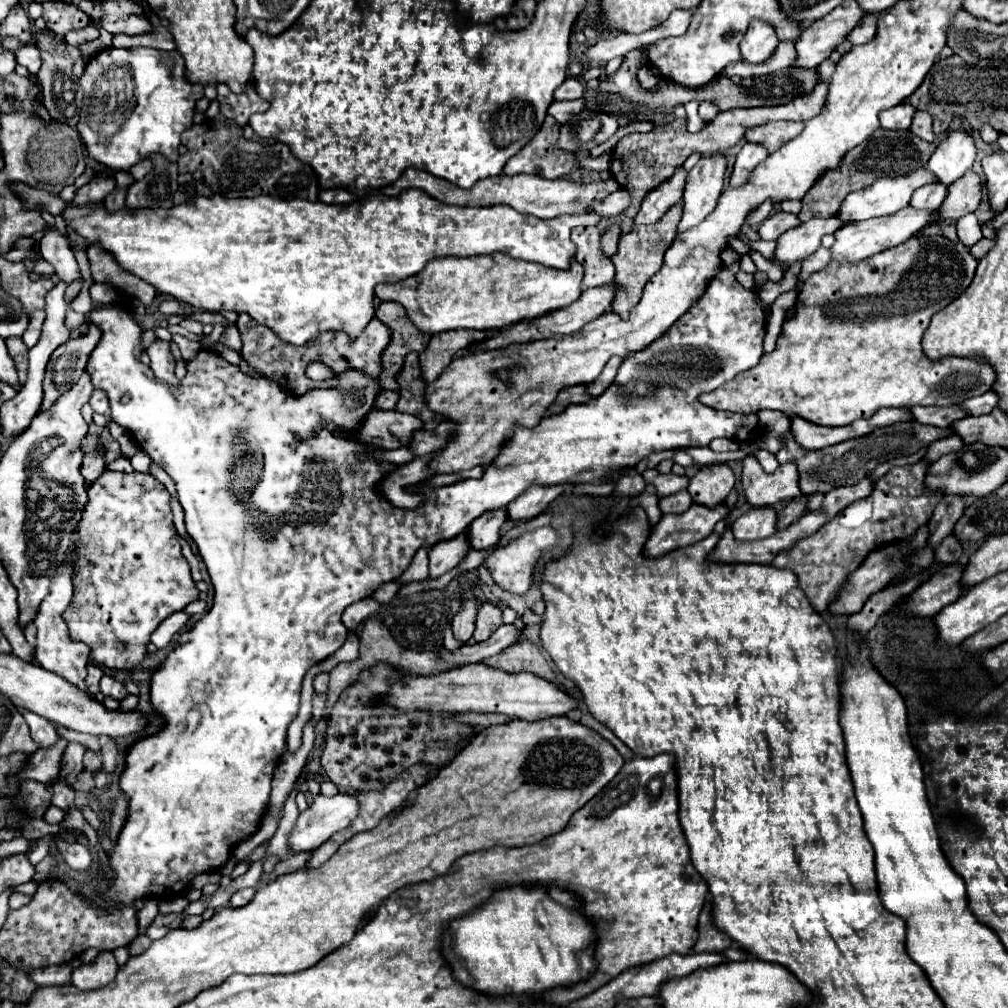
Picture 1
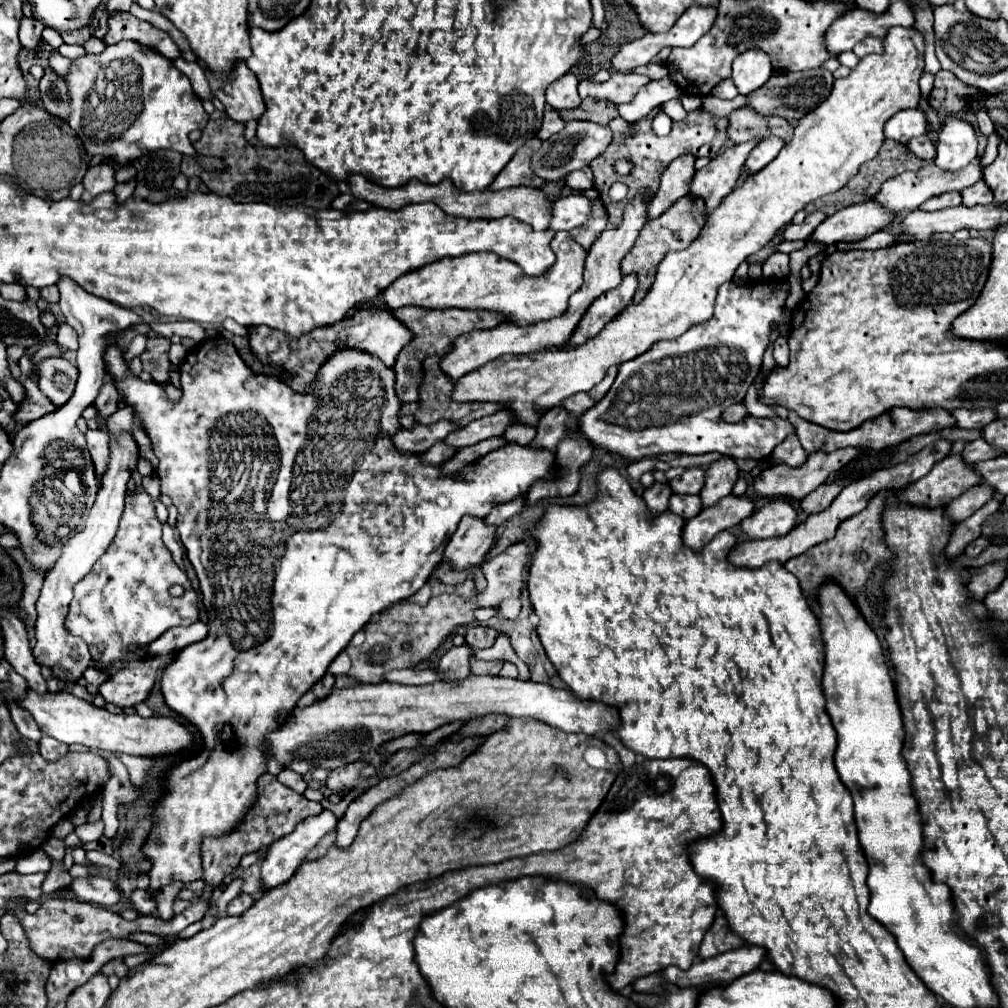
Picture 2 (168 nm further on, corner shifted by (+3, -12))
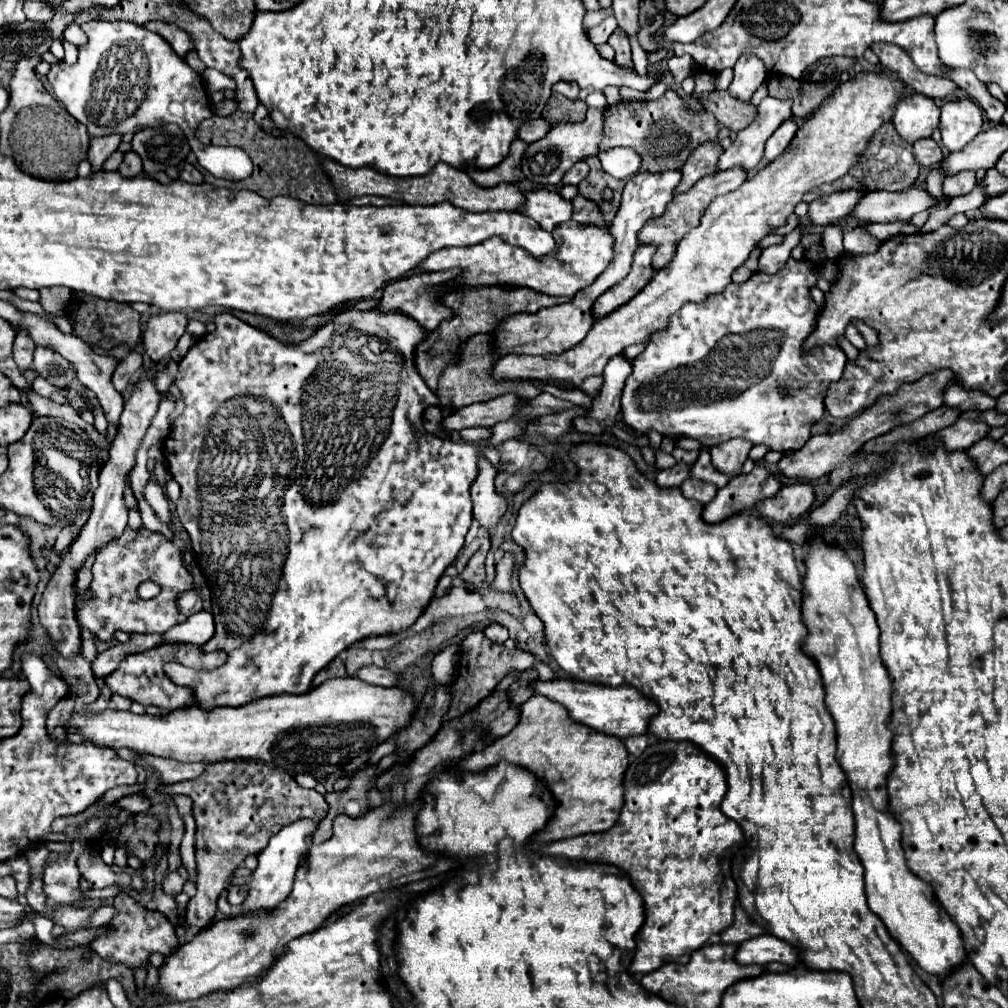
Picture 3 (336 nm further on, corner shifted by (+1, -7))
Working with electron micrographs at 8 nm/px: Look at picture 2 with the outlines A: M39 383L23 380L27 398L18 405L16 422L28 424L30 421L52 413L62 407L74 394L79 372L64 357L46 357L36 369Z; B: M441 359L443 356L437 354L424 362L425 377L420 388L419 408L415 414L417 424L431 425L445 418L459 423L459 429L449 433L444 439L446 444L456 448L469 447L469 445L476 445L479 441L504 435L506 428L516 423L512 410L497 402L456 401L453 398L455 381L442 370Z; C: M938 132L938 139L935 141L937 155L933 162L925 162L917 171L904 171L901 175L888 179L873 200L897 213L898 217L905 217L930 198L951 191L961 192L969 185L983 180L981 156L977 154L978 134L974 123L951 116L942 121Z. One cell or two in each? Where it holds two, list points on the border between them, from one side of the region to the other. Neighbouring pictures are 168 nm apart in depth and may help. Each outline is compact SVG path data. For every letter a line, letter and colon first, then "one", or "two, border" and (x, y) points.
A: two, border (37, 383), (37, 386), (56, 408)
B: two, border (503, 407), (491, 414), (475, 418), (460, 426)
C: two, border (977, 155), (965, 166), (955, 171), (945, 170), (932, 162)

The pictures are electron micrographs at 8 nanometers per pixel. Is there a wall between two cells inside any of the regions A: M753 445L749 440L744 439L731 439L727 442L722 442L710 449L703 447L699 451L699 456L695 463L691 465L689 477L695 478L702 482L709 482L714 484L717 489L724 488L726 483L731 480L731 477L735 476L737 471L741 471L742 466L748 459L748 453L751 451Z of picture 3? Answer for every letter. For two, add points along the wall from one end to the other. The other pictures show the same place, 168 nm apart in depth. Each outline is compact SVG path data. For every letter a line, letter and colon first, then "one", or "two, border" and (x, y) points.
A: two, border (709, 449), (710, 462), (719, 471), (730, 477)

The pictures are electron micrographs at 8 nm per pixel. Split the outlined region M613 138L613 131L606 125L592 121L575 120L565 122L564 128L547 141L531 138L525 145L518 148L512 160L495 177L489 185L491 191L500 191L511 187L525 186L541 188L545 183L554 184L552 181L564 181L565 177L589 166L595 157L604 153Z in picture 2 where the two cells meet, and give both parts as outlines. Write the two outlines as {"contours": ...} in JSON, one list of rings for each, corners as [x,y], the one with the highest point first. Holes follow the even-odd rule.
{"contours":[[[[583,120],[565,122],[564,128],[559,133],[542,142],[542,146],[535,151],[530,167],[534,175],[546,183],[554,184],[552,181],[558,181],[558,179],[562,182],[573,171],[589,166],[595,157],[604,153],[612,142],[612,138],[613,131],[606,125]]],[[[531,138],[527,140],[525,145],[519,147],[512,160],[505,165],[504,169],[492,181],[492,184],[489,185],[491,191],[500,191],[517,186],[542,189],[546,182],[540,180],[540,177],[536,177],[530,167],[533,154],[541,146],[541,139]]]]}

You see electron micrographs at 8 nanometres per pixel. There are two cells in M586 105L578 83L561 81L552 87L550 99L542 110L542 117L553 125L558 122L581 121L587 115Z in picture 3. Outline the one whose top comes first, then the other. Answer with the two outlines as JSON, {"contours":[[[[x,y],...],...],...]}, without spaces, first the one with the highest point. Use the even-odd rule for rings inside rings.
{"contours":[[[[575,81],[558,82],[554,87],[552,87],[552,92],[562,94],[562,96],[569,98],[570,101],[578,100],[581,97],[579,84],[575,83]]],[[[552,92],[550,99],[546,102],[542,110],[542,117],[551,124],[558,122],[577,122],[585,119],[587,115],[587,104],[583,98],[570,101],[569,98],[562,96],[556,92]]]]}

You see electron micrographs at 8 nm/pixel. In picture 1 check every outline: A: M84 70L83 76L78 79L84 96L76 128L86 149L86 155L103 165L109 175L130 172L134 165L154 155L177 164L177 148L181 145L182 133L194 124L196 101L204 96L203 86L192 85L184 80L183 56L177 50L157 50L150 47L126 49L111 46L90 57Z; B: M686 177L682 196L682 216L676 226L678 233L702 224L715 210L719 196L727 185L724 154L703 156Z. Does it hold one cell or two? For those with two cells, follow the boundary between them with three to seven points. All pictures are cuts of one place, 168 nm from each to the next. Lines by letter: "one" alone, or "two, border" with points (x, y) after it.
A: one
B: one

